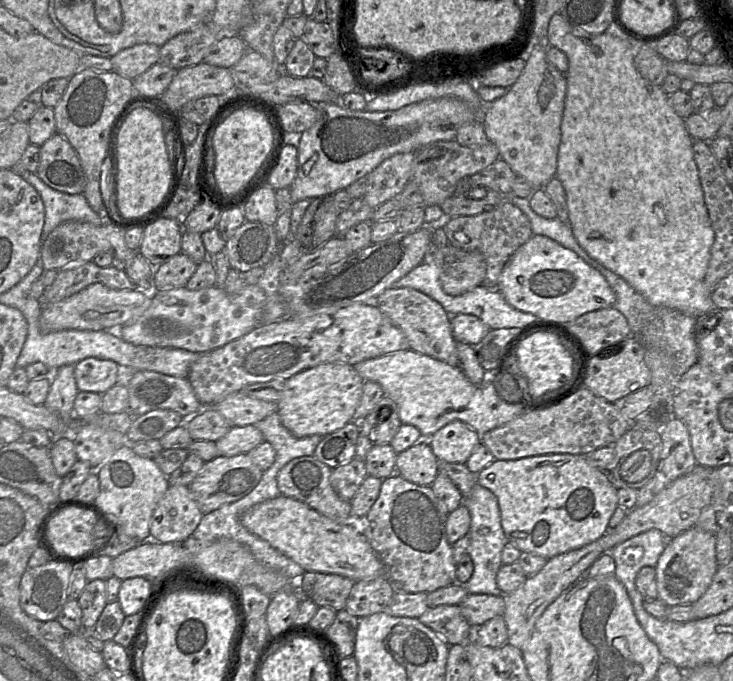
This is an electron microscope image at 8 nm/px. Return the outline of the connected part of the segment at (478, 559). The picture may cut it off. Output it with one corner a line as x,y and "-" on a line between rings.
476,483
468,495
465,495
463,505
466,505
471,515
471,525
468,532
470,555
474,570
470,579
462,584
470,594
503,594
496,583
497,573
502,563
502,551
508,540
501,525
501,512
498,499
489,489

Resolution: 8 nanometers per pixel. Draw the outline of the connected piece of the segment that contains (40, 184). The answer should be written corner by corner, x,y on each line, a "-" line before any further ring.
28,170
21,177
37,190
44,204
45,218
41,245
50,232
65,221
89,222
94,225
106,222
103,215
91,208
82,193
68,194
54,190
46,185
36,173

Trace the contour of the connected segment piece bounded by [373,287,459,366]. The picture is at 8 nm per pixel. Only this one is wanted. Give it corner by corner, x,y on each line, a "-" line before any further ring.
410,287
387,289
373,302
394,325
402,330
410,349
452,366
459,366
457,341
452,332
451,316
440,303

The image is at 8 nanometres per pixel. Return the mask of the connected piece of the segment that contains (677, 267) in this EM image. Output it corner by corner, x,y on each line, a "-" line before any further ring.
556,13
549,21
547,38
550,46
563,51
568,58
568,70
565,73
567,89
555,176
560,180
566,192
569,225
574,237
590,257
625,279
652,305
680,310
693,316
708,313
714,308
711,299
714,289
710,289
705,283
705,274
715,233
711,226
698,167
694,159
693,139
686,129
685,120
675,112
669,103
669,95
662,87
646,80
637,71
634,65
635,43
613,28
603,33
588,33
573,27
560,13

